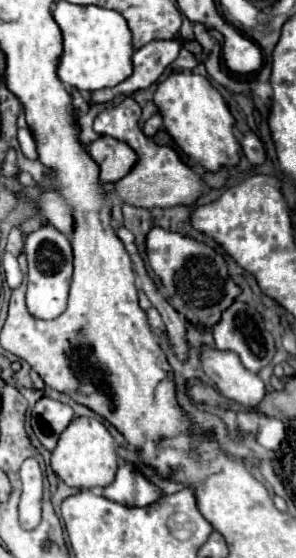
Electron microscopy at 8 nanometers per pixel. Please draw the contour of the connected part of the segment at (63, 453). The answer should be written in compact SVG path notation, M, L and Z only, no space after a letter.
M74 418L52 452L52 470L62 482L74 488L108 486L118 470L118 454L108 428L96 418Z

